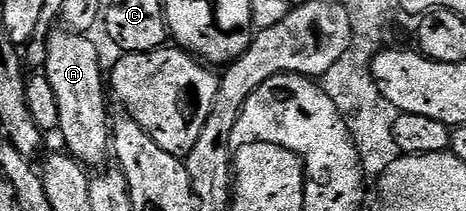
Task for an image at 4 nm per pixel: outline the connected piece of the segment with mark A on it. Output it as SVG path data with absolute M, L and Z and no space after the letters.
M59 29L44 47L42 73L48 78L58 105L58 135L64 138L67 154L79 163L100 162L110 151L110 117L104 113L106 89L100 81L100 55L91 38Z

